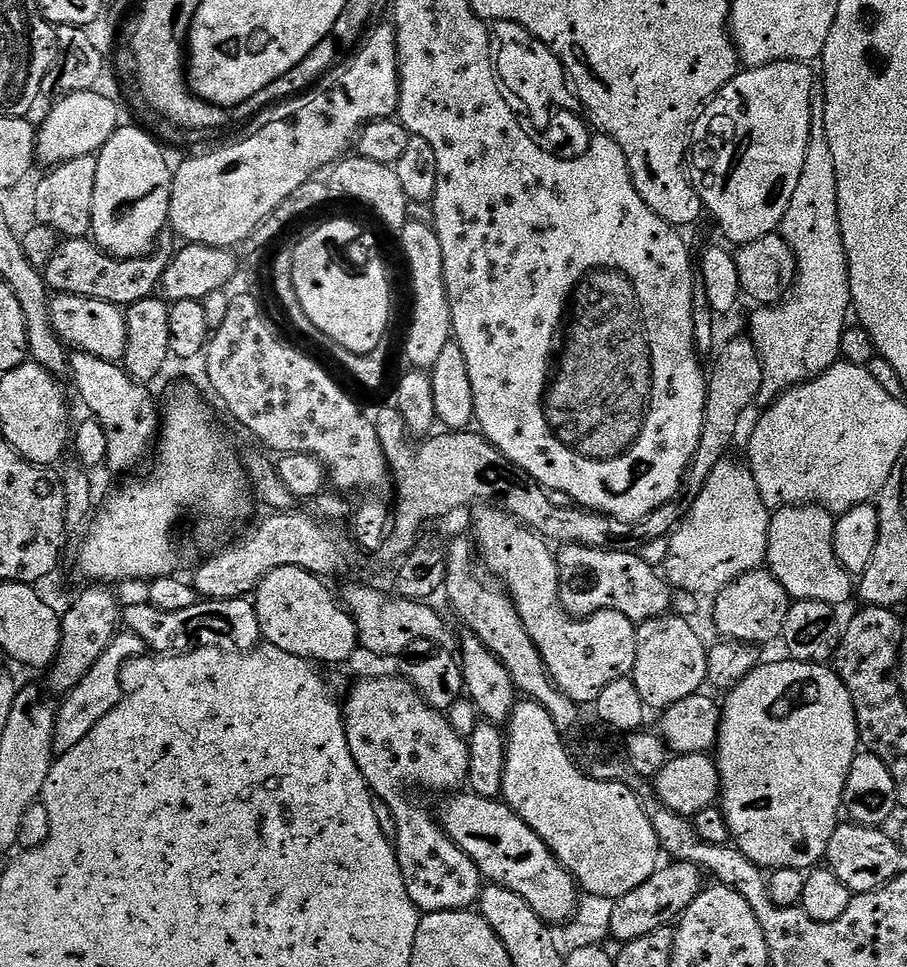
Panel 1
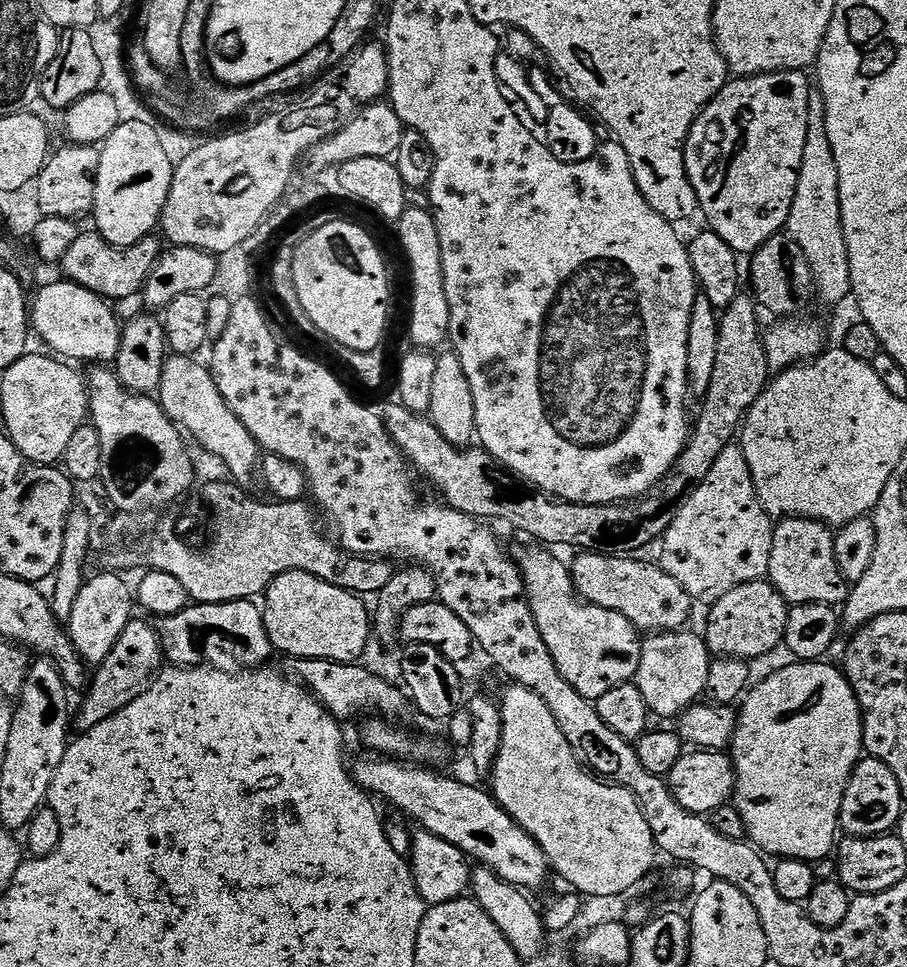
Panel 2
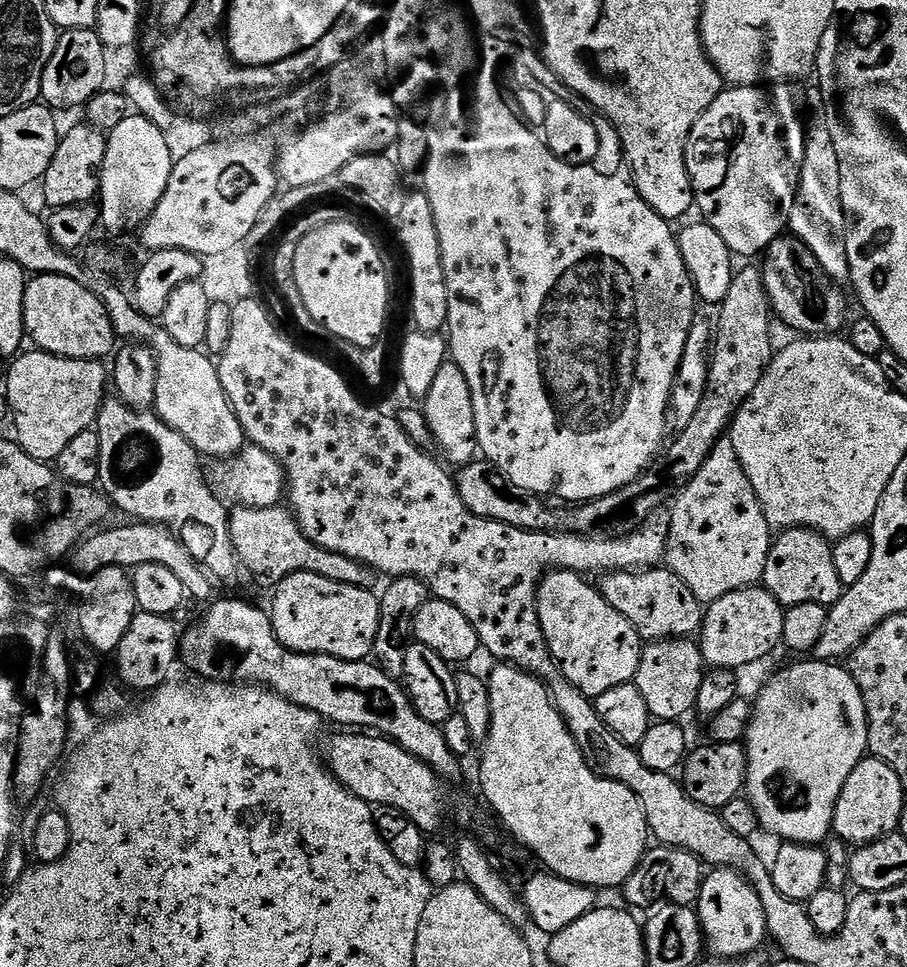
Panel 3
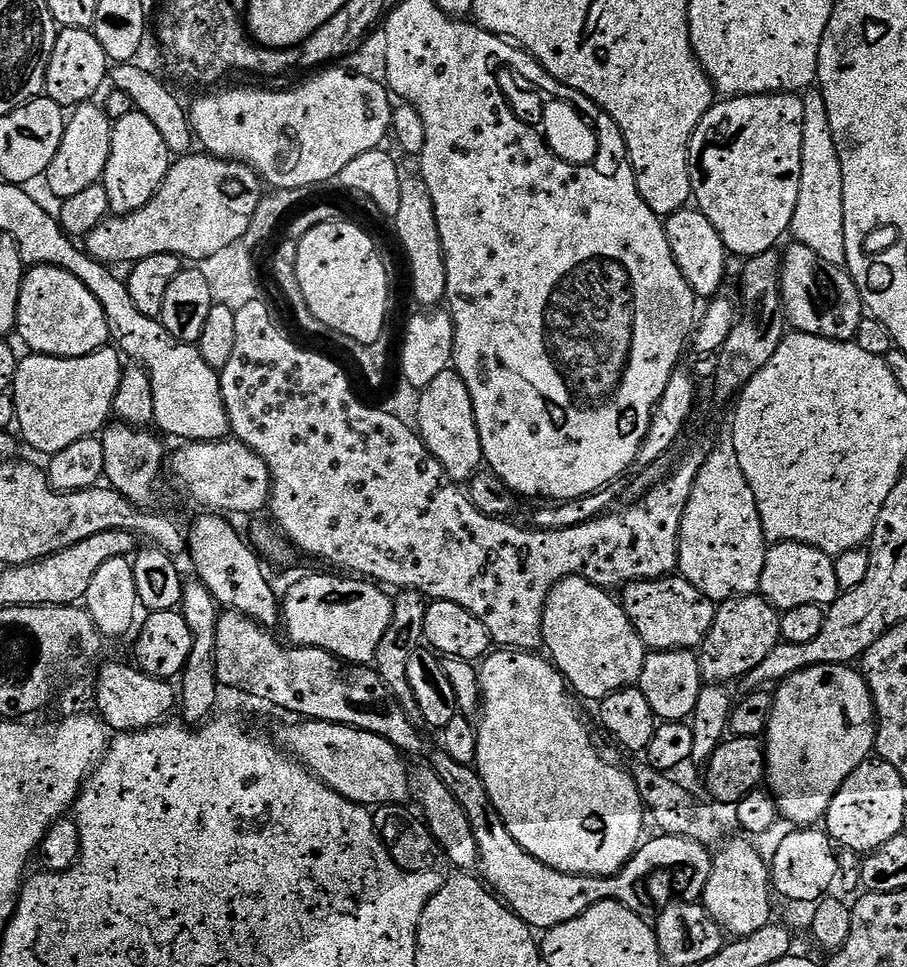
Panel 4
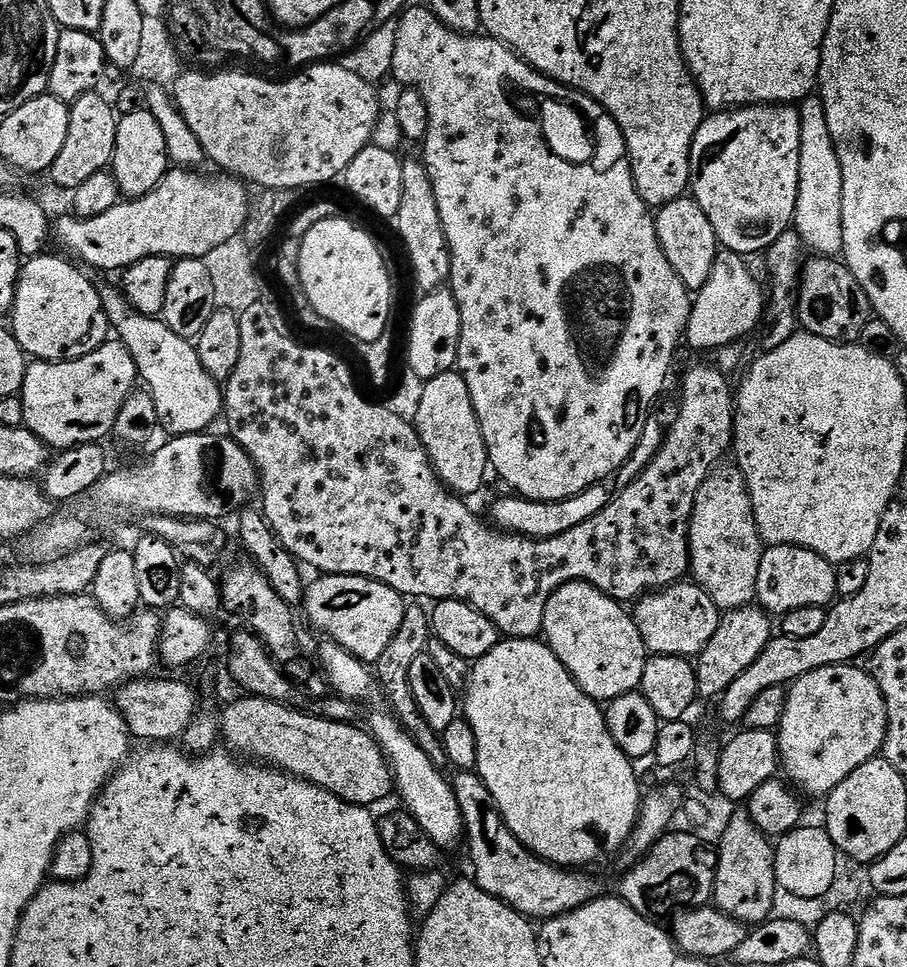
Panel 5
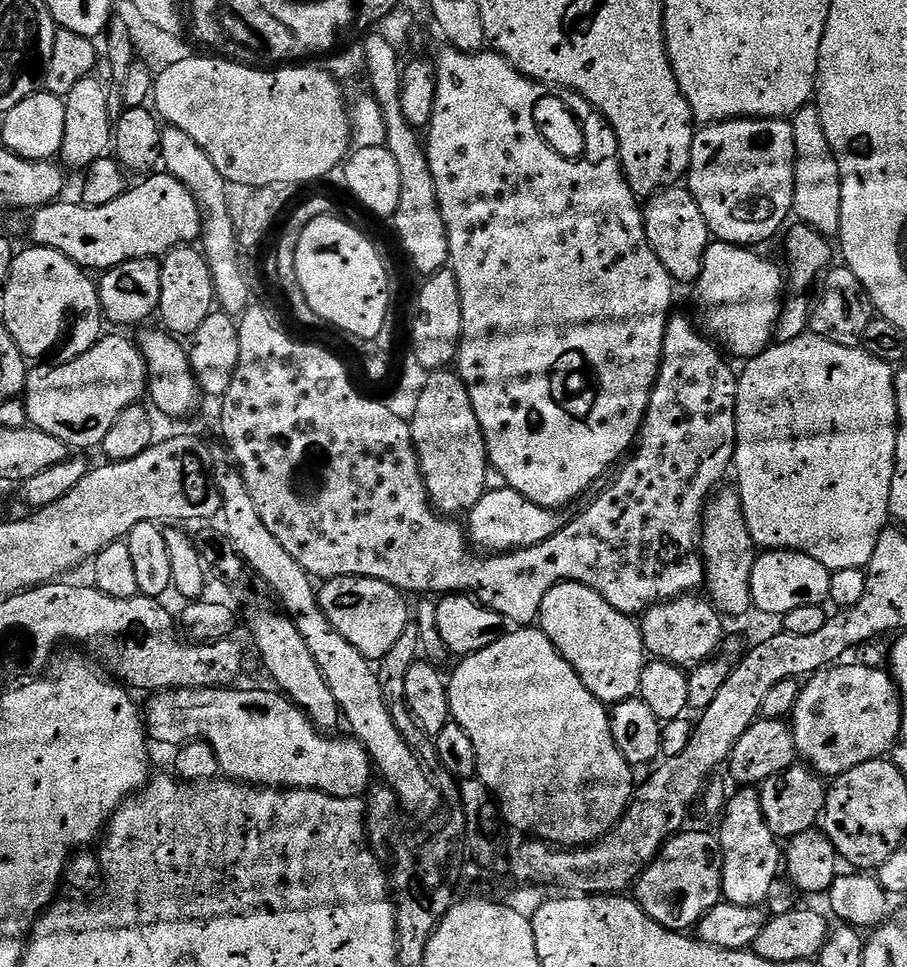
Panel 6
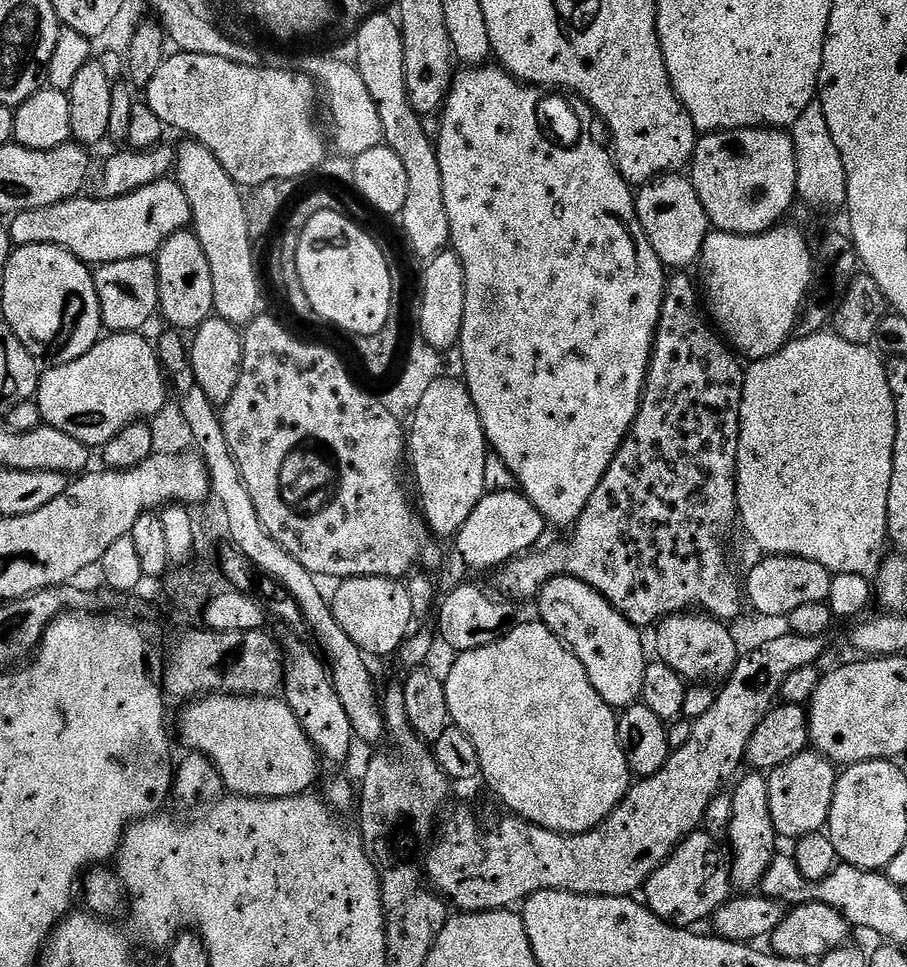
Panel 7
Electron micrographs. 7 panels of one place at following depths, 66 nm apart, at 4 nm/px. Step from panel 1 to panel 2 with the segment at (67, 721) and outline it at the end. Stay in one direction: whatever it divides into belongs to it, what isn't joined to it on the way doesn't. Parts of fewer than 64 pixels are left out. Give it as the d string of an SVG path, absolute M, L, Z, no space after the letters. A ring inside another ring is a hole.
M133 618L126 630L122 630L122 638L114 642L114 650L110 650L110 654L106 654L106 658L95 669L96 677L80 704L80 713L77 711L74 716L75 727L80 727L81 733L90 731L94 726L98 726L98 722L110 718L115 712L134 702L134 698L146 694L152 681L165 667L166 657L159 631L153 625L151 628L147 619L144 620Z

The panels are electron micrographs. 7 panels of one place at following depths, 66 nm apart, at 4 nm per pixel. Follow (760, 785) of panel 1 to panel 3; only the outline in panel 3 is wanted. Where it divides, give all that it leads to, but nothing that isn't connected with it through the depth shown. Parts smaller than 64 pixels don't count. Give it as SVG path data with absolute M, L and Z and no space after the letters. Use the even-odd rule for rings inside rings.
M804 658L801 664L792 664L789 668L784 668L764 689L760 692L760 697L755 697L752 709L752 721L748 724L748 734L746 737L746 751L748 754L748 782L746 785L746 799L754 806L754 810L760 819L761 829L766 833L773 832L776 836L781 836L781 841L789 844L810 844L813 846L823 845L824 839L832 832L832 819L834 810L838 806L838 798L842 794L842 786L846 786L846 778L854 774L854 766L858 762L866 759L868 752L867 726L868 716L866 706L863 702L863 695L854 678L851 676L847 667L839 663L815 658Z

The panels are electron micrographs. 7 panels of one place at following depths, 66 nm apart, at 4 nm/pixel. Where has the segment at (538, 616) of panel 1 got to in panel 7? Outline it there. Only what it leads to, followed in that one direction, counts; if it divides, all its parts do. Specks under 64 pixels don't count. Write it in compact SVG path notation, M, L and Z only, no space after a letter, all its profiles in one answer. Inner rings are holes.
M573 576L554 577L540 592L539 604L539 619L576 655L578 662L586 666L586 674L590 674L590 682L594 682L594 690L602 694L602 698L611 708L617 710L631 708L641 699L642 682L649 666L649 661L644 660L644 640L640 637L643 636L641 629L630 623L593 585Z

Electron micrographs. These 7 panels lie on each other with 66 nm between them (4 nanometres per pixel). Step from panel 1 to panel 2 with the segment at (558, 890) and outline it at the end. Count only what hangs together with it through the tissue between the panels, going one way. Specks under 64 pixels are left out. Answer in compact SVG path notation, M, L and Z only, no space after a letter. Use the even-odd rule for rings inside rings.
M364 754L356 765L351 765L350 771L358 787L417 820L423 831L458 846L469 861L494 870L498 878L510 882L515 888L533 890L542 887L550 877L550 865L542 846L538 846L538 842L534 842L534 838L530 838L530 834L506 814L491 791L484 789L483 792L472 784L439 776L428 768L431 767Z

